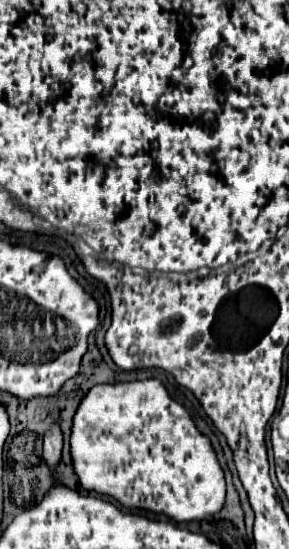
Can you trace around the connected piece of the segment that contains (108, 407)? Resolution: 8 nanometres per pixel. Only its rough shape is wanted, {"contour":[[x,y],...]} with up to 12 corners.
{"contour":[[158,378],[94,386],[80,484],[188,522],[224,506],[210,440]]}

